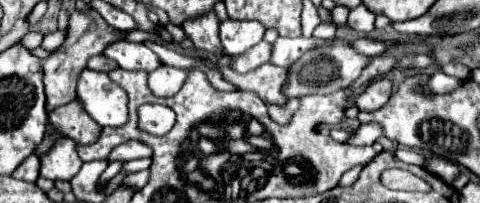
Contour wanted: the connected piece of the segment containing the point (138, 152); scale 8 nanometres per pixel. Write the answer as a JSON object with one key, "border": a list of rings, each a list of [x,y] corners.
{"border":[[[130,140],[126,144],[120,144],[116,146],[110,156],[108,156],[108,162],[114,162],[114,160],[134,160],[134,158],[150,158],[152,156],[152,150],[148,146],[144,146],[142,142],[136,142],[136,140]]]}

